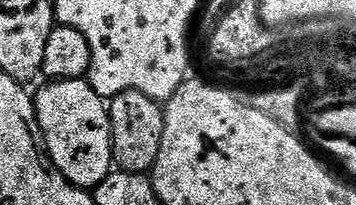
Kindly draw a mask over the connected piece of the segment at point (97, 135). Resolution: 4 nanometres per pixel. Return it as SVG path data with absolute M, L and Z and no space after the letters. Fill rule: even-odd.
M57 79L46 85L48 87L33 95L35 123L41 135L43 130L45 154L51 166L74 187L94 189L113 170L108 104L91 88L87 79Z

